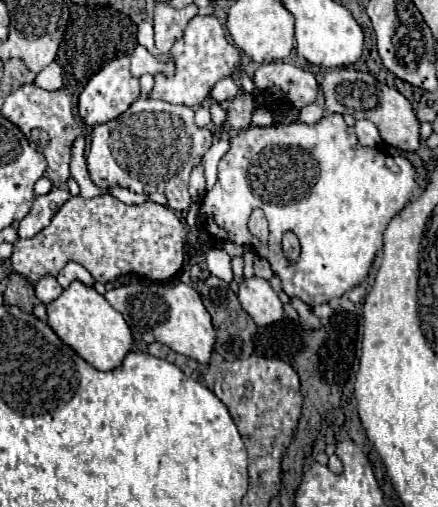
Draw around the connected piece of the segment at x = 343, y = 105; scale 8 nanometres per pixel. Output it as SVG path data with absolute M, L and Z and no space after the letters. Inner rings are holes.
M336 68L326 74L322 82L322 90L326 96L326 108L338 114L352 114L356 120L366 118L376 124L382 140L402 152L416 152L420 148L420 122L414 114L412 104L396 90L382 82L378 82L372 74L352 70L352 68Z

